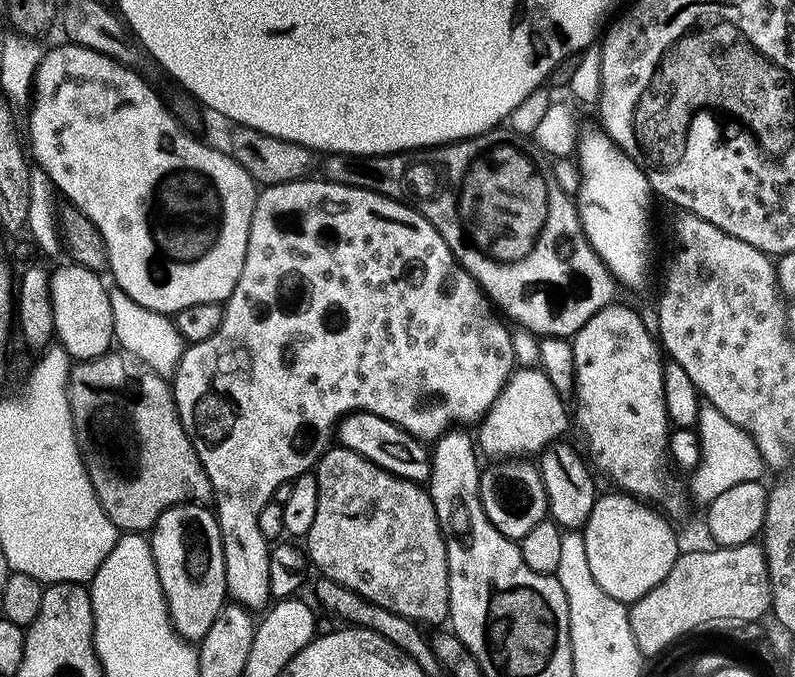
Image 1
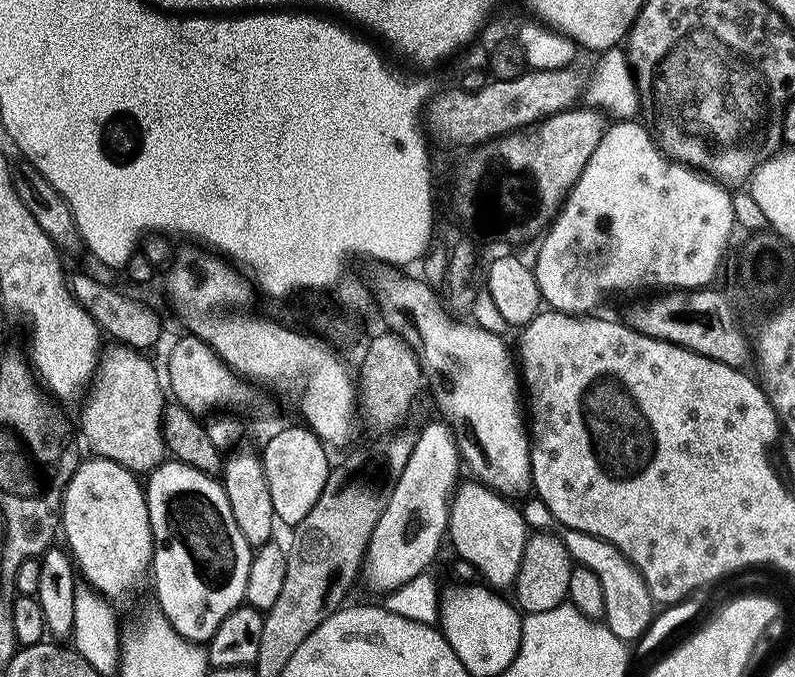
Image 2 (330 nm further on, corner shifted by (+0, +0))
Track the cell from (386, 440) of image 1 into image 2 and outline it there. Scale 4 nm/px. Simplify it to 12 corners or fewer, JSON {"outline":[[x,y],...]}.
{"outline":[[457,483],[447,539],[493,589],[518,574],[523,511]]}

